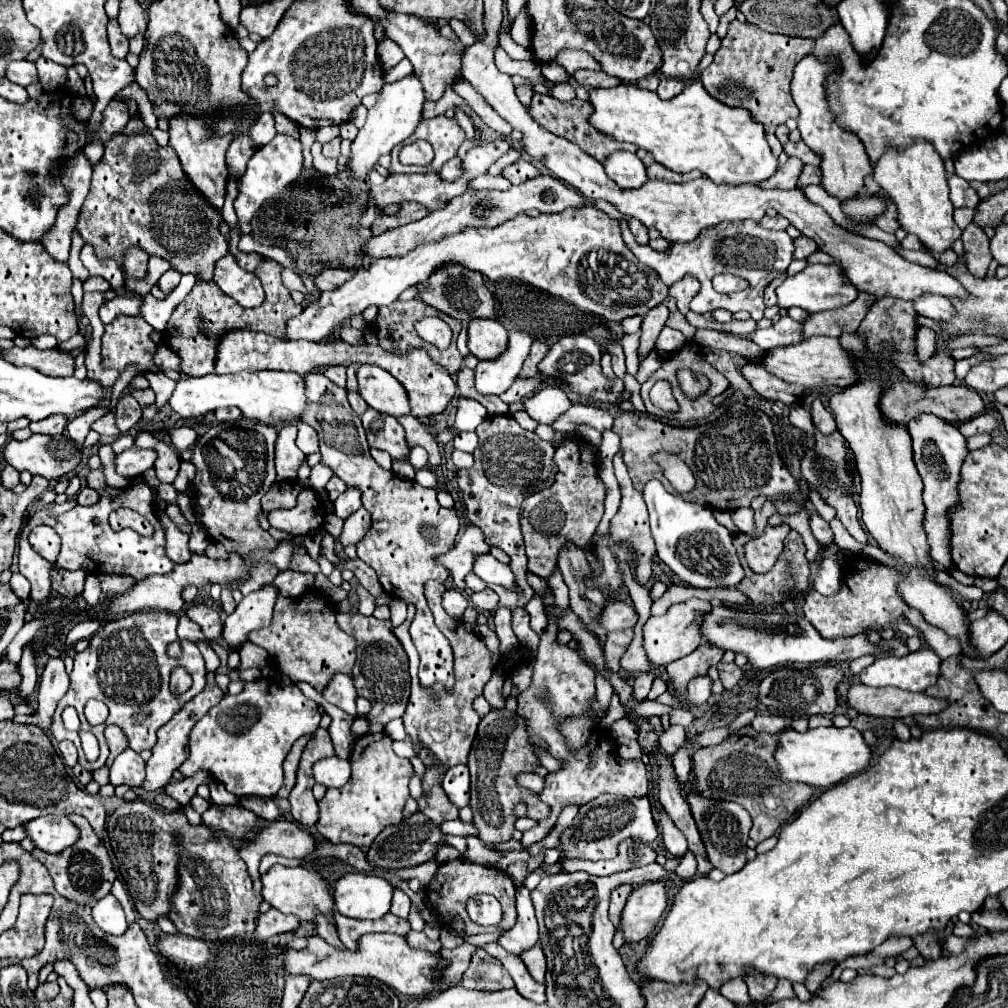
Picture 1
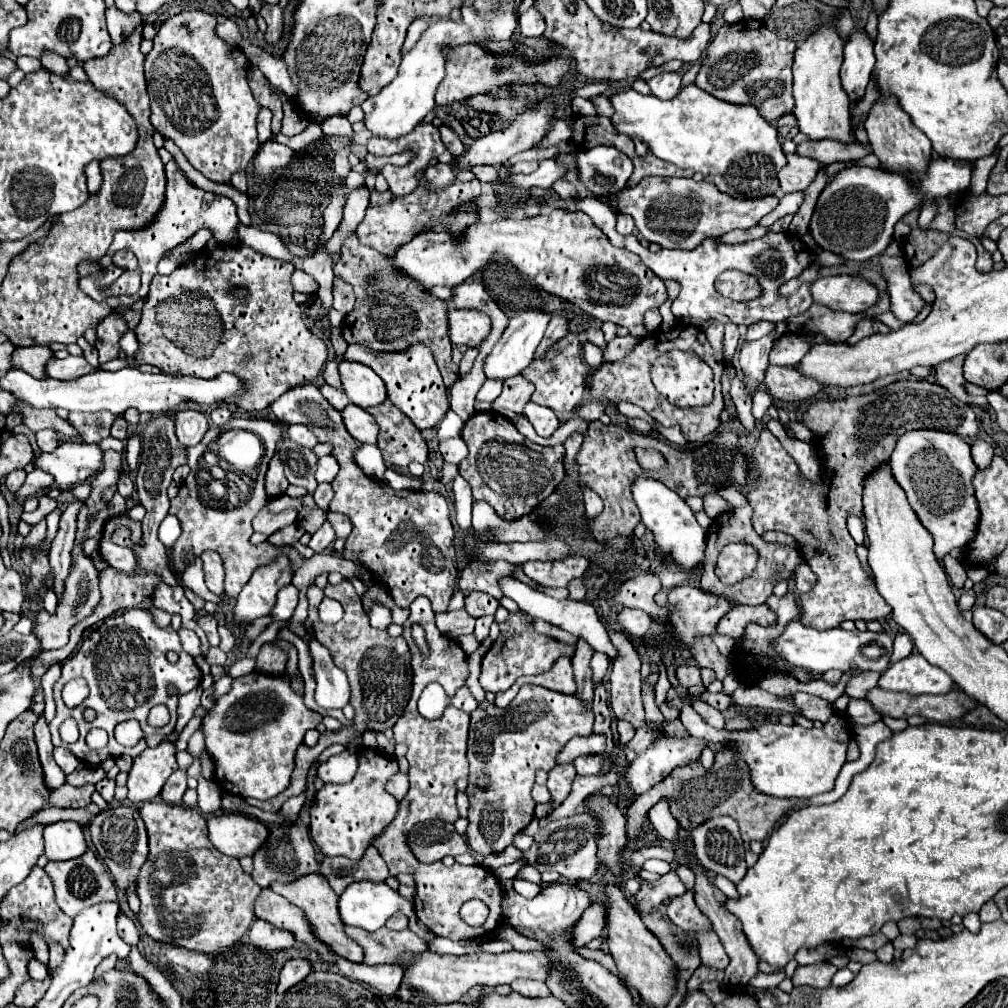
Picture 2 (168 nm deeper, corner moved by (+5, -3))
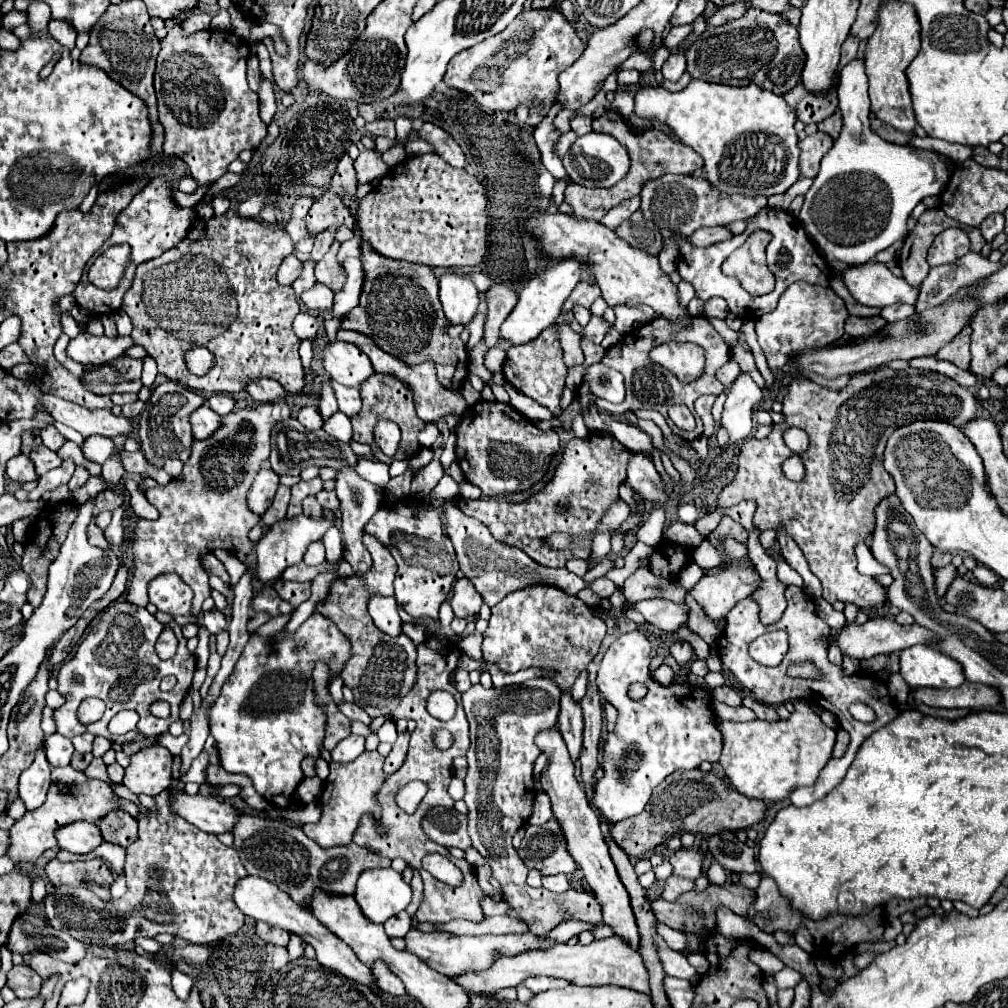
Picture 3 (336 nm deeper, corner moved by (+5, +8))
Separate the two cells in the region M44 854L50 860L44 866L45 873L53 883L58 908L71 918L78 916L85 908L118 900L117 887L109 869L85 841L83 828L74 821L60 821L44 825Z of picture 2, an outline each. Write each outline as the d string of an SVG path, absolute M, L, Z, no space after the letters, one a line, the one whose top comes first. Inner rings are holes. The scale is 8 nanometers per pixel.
M74 821L44 825L44 854L50 861L73 860L88 851L83 828Z
M89 848L80 858L68 861L49 861L44 869L53 883L58 908L61 908L66 916L75 918L89 906L118 900L115 881L93 848Z

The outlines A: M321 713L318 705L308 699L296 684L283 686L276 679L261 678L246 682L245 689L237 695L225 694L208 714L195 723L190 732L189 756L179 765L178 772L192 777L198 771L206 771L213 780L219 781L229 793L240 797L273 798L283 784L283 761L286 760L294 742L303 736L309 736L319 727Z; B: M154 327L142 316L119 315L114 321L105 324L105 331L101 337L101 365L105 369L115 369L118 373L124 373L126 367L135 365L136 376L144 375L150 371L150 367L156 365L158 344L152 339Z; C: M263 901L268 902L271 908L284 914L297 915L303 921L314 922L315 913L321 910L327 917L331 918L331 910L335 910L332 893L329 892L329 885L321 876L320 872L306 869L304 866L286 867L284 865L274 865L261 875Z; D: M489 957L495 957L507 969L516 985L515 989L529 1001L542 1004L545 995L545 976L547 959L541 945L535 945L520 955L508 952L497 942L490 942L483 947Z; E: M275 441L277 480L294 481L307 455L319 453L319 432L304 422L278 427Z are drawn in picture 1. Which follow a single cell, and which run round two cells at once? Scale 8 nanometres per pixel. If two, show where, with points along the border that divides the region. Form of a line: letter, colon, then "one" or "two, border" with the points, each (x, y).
A: one
B: one
C: one
D: two, border (519, 955), (529, 974), (535, 980), (544, 984)
E: two, border (297, 424), (295, 444), (306, 455)

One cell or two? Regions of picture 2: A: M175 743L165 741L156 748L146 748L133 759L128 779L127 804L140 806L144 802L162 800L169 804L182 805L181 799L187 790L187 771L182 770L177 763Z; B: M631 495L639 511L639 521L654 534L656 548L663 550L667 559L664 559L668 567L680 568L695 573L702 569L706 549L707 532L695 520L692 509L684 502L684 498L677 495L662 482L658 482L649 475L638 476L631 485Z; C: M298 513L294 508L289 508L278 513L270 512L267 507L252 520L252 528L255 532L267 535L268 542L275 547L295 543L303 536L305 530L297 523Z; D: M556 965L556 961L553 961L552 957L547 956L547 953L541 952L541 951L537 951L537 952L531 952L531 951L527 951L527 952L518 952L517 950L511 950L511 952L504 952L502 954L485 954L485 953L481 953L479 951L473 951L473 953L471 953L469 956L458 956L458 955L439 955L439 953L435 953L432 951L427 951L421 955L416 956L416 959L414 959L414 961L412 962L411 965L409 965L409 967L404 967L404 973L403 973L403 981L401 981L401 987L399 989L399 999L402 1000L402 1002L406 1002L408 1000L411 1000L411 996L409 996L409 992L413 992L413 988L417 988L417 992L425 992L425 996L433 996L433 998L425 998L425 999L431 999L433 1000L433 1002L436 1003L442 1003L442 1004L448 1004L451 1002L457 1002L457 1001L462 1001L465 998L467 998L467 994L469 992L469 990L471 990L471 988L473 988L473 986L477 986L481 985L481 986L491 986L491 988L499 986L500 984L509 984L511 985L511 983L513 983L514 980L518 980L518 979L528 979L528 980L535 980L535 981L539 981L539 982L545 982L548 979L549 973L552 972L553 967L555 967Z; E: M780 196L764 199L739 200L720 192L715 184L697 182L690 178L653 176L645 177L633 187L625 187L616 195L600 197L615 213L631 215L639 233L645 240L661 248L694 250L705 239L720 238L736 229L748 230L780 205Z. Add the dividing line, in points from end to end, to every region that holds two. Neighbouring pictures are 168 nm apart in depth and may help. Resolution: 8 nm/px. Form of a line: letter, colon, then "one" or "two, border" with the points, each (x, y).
A: two, border (179, 766), (164, 782), (160, 789), (159, 798)
B: one
C: two, border (296, 522), (285, 525), (267, 536)
D: one
E: one

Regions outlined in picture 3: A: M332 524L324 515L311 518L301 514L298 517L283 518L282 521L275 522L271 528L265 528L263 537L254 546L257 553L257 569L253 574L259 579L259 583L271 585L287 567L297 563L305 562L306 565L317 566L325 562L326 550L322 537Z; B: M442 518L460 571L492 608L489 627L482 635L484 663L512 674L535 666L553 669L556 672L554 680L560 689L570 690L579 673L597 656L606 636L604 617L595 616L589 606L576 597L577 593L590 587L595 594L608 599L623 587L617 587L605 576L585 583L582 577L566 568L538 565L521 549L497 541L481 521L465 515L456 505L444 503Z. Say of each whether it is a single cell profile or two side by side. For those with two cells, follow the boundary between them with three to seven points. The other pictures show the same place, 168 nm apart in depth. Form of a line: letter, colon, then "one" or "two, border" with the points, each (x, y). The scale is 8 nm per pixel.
A: two, border (321, 540), (314, 540), (307, 547), (302, 558), (303, 561)
B: two, border (575, 596), (564, 592), (552, 584), (533, 584), (509, 592), (492, 608)

